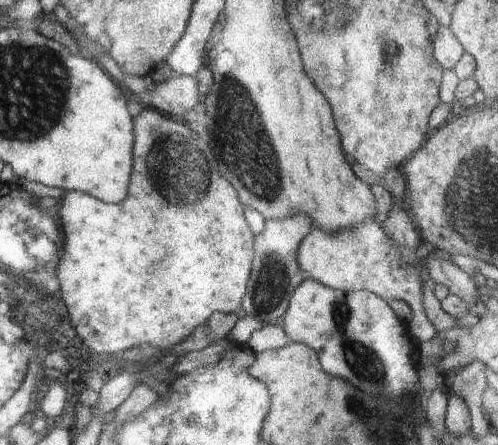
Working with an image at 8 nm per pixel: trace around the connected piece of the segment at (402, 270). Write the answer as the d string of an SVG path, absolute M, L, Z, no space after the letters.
M366 218L352 230L338 232L312 232L300 242L298 266L307 276L337 291L354 292L367 290L386 302L404 300L412 309L413 320L409 334L417 345L437 336L437 330L430 322L428 312L424 312L422 287L426 278L419 259L414 264L402 264L398 244L387 235L382 226L382 218Z

